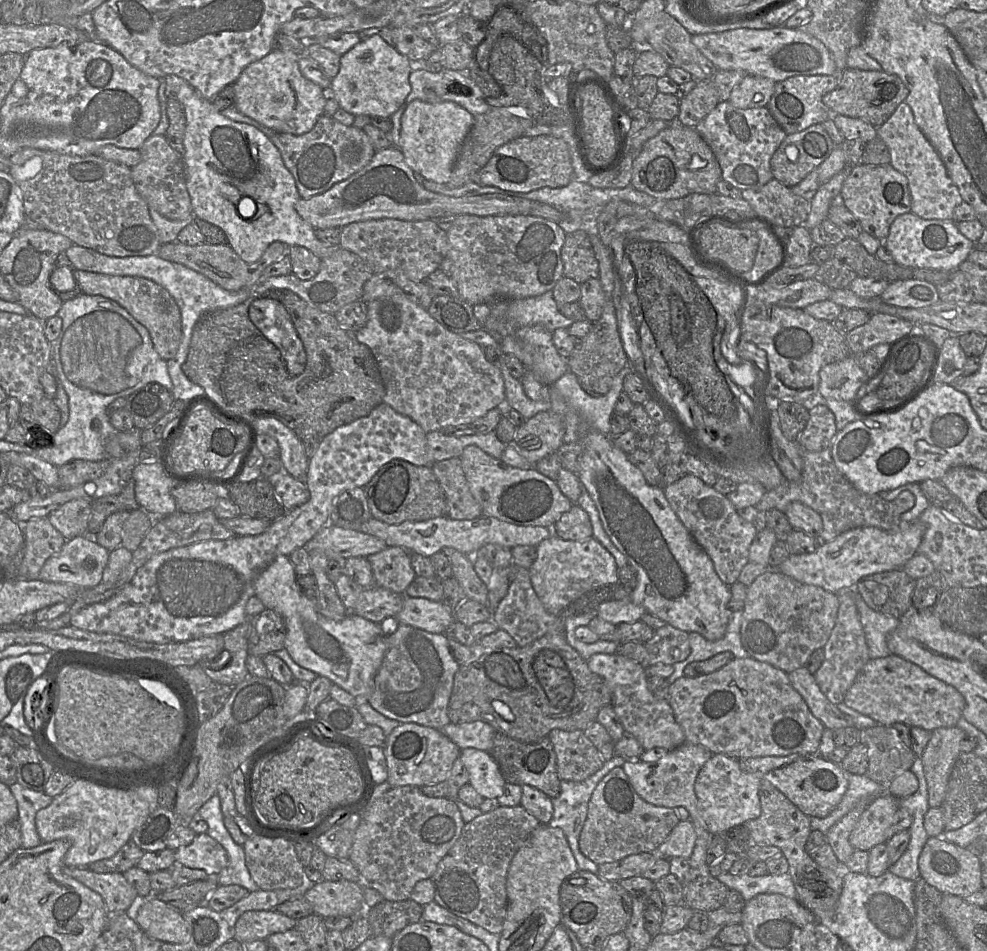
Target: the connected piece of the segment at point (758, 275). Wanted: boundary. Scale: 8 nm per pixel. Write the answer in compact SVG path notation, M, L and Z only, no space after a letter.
M752 222L748 223L746 227L755 229L759 239L755 263L751 270L745 273L747 279L756 281L761 279L776 266L780 258L780 249L763 224Z

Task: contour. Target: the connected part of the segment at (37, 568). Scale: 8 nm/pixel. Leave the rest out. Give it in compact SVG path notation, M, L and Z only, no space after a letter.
M48 517L31 518L22 525L24 558L16 579L37 580L46 560L58 553L67 540Z

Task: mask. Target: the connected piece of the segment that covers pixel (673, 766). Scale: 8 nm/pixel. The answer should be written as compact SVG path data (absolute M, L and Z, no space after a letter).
M685 741L680 746L668 750L655 762L635 759L627 760L622 766L634 790L646 802L667 808L684 807L689 812L689 820L696 831L696 842L689 858L688 883L702 875L709 875L707 874L706 853L713 835L702 818L694 786L700 769L712 755L713 753L706 747Z

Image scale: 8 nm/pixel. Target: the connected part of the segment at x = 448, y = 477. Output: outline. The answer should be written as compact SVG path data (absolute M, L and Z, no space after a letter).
M460 457L438 461L431 467L445 493L449 518L470 520L483 514L470 490Z

